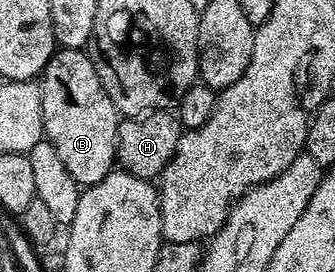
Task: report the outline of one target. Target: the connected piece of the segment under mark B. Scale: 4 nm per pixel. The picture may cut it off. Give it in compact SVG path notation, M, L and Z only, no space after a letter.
M57 48L52 58L46 63L40 81L40 90L42 91L44 135L54 147L54 151L58 151L66 171L70 171L70 175L74 175L74 179L82 187L106 179L106 175L113 172L117 164L116 136L122 117L116 112L110 95L106 95L102 87L102 79L98 79L98 71L94 67L91 56L84 49Z

